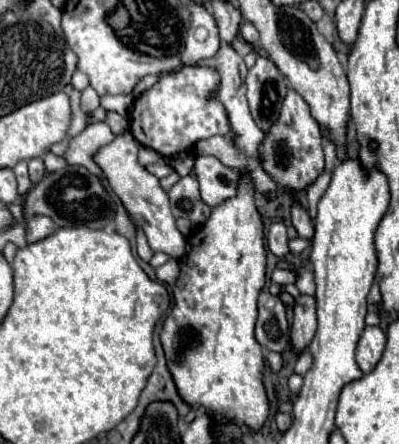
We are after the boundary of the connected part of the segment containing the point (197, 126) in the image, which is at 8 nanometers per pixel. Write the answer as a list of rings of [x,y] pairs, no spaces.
[[[199,65],[183,67],[175,75],[165,75],[149,91],[145,91],[133,103],[129,131],[145,147],[157,151],[163,157],[175,157],[187,153],[201,139],[213,135],[229,135],[231,127],[225,117],[223,103],[217,99],[219,71]]]

